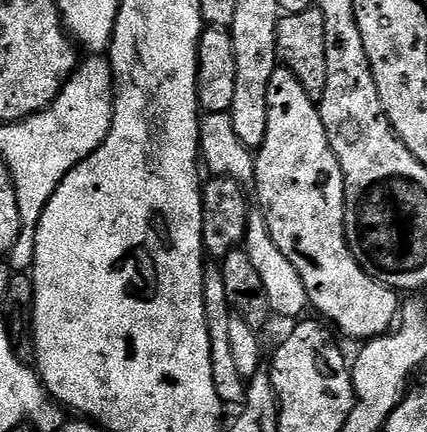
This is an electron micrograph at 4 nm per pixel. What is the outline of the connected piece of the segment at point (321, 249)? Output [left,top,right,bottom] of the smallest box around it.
[255,68,399,340]

